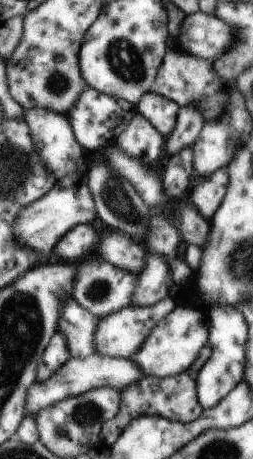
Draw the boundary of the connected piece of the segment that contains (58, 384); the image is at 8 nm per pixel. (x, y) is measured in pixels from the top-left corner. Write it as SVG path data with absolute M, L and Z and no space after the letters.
M98 353L87 358L71 357L49 380L45 382L36 380L35 384L27 390L26 415L36 415L47 406L53 406L66 398L79 396L96 388L114 388L121 393L124 388L144 376L143 370L127 358L102 356Z

